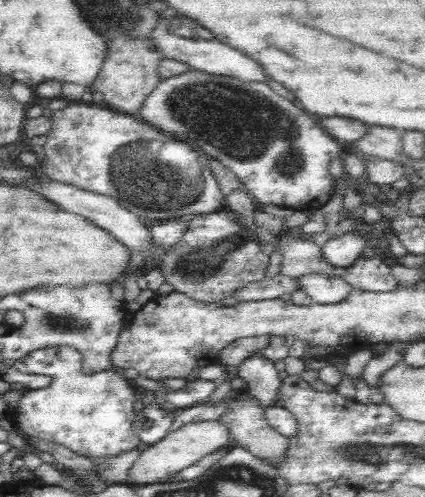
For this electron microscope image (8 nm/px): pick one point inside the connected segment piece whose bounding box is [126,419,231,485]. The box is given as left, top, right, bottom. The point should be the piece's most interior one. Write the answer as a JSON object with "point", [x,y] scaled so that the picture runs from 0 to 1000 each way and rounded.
{"point":[442,893]}

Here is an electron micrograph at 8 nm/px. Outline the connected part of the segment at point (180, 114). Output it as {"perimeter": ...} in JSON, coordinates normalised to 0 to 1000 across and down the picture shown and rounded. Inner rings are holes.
{"perimeter":[[[442,139],[428,149],[379,159],[355,189],[339,199],[320,237],[372,262],[402,270],[419,284],[466,300],[482,318],[504,320],[536,338],[569,368],[605,423],[645,410],[711,427],[758,421],[788,384],[788,358],[776,350],[776,330],[795,316],[795,294],[725,229],[706,225],[692,205],[645,189],[621,165],[569,165],[565,159],[508,153]]]}

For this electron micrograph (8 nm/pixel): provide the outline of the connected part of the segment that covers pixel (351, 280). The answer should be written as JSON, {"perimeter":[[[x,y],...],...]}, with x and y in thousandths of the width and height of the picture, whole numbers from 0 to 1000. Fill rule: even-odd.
{"perimeter":[[[847,513],[805,547],[805,561],[824,571],[824,579],[882,590],[922,584],[936,565],[918,545],[920,527],[904,529],[896,517]]]}

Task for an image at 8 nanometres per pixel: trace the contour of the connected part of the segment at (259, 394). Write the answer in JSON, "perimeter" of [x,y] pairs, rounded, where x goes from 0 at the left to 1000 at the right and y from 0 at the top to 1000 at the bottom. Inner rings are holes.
{"perimeter":[[[616,708],[574,720],[555,738],[555,748],[560,759],[584,771],[579,789],[616,817],[649,817],[656,811],[664,775],[656,769],[656,746],[645,738],[645,726],[631,724]]]}

